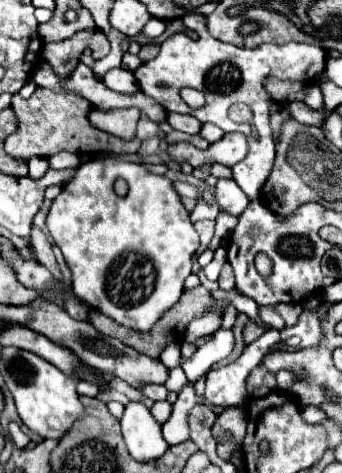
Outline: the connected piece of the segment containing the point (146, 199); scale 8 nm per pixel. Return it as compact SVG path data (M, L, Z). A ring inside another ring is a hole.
M96 158L76 168L74 178L52 202L46 228L72 270L74 294L140 332L150 330L164 310L178 302L184 280L192 272L192 256L200 246L172 180L152 174L142 164L112 158ZM118 178L128 182L126 196L114 192Z

